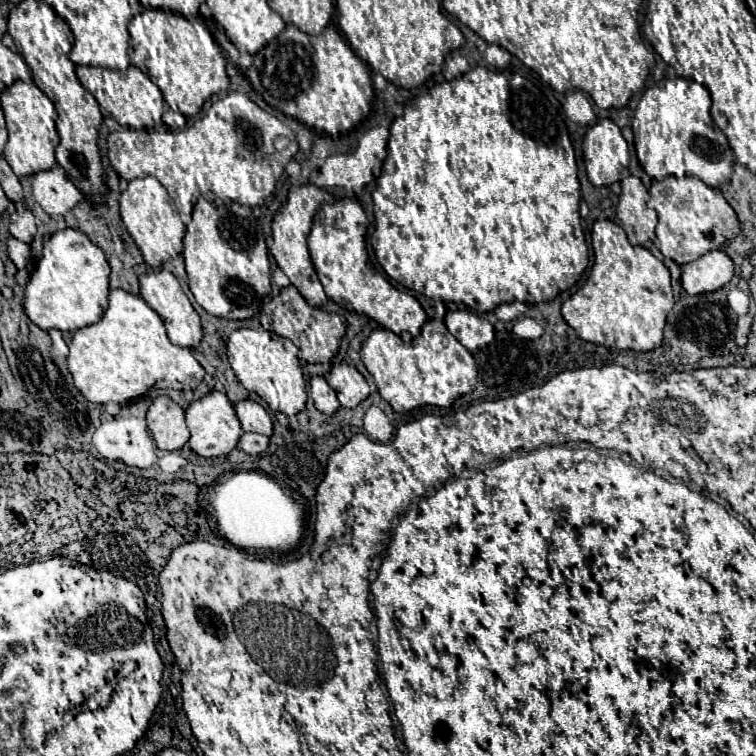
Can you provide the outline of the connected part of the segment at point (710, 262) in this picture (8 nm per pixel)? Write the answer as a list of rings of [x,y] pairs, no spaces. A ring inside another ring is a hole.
[[[711,250],[695,262],[683,266],[681,286],[687,294],[697,296],[715,292],[733,278],[733,262],[723,250]]]

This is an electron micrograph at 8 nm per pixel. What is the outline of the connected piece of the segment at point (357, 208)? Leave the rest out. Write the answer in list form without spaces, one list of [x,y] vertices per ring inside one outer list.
[[[337,200],[333,204],[323,204],[315,218],[309,234],[309,252],[313,258],[313,266],[317,276],[325,288],[325,294],[343,306],[345,310],[365,314],[379,322],[383,328],[397,334],[401,340],[411,340],[421,332],[427,316],[421,304],[395,286],[391,286],[383,274],[378,272],[367,256],[365,248],[365,232],[367,232],[367,216],[357,200]]]

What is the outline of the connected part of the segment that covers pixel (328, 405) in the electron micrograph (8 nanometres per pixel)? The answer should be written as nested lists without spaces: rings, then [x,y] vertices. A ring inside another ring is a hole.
[[[313,376],[309,384],[311,384],[311,398],[315,402],[315,408],[323,414],[333,414],[339,408],[339,400],[333,388],[321,376]]]

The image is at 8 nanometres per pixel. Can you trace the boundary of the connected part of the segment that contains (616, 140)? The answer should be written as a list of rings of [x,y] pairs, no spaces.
[[[609,118],[599,120],[587,130],[583,140],[583,156],[587,176],[591,170],[591,184],[602,187],[619,182],[623,170],[629,166],[629,148],[617,124]]]

